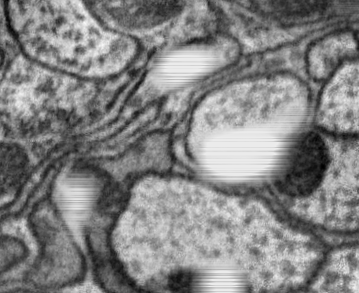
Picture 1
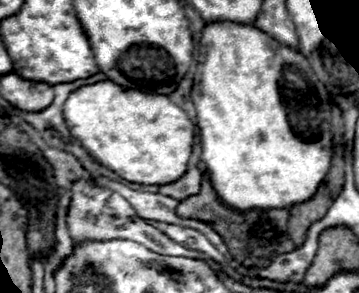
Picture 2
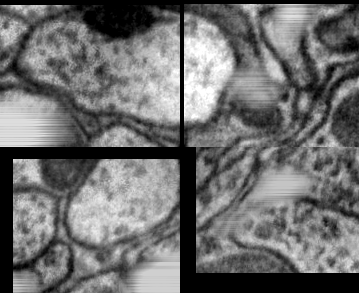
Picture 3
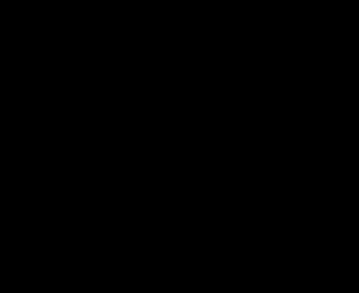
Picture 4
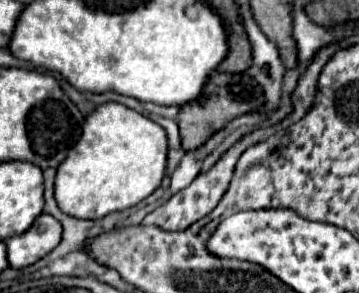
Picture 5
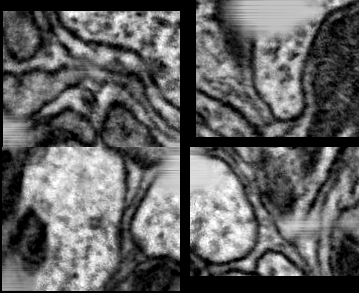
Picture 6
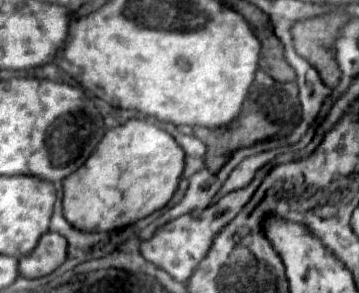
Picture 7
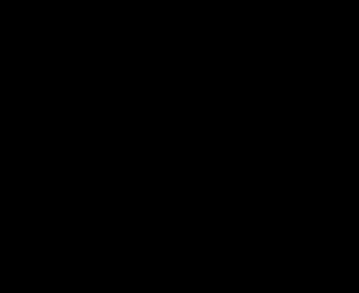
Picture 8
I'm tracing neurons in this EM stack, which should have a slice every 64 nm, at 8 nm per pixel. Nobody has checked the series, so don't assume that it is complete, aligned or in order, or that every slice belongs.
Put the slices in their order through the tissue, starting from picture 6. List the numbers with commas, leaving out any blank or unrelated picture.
6, 5, 3, 1, 7, 2

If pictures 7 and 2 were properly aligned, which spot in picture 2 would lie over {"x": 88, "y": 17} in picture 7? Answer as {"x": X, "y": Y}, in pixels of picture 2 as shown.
{"x": 261, "y": 26}

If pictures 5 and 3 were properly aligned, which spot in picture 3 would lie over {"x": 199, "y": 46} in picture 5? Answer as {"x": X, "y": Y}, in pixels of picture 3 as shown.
{"x": 201, "y": 63}

